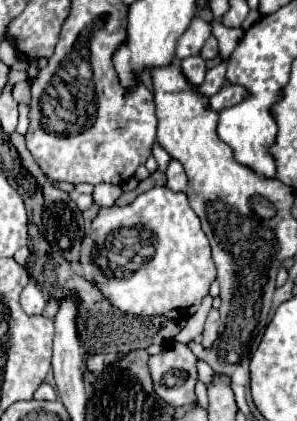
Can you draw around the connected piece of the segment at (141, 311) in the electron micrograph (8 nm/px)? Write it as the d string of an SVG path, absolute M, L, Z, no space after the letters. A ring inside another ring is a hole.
M155 186L149 192L137 196L131 204L119 208L119 206L109 206L109 208L99 208L93 224L91 224L91 234L83 240L81 246L81 268L79 274L89 280L95 282L95 286L101 290L101 294L121 312L125 314L135 314L135 316L165 316L165 318L173 318L173 320L183 320L189 314L189 308L195 304L201 304L201 300L209 294L209 286L217 276L213 258L211 258L211 248L209 248L209 240L201 230L201 222L197 218L197 214L193 212L193 208L187 202L185 192L171 192L167 186ZM111 226L141 226L145 230L149 230L155 240L153 240L153 256L149 258L147 264L143 264L139 270L135 270L129 278L105 278L103 270L91 262L91 254L93 254L93 240L101 240L103 236L107 236L111 232Z

